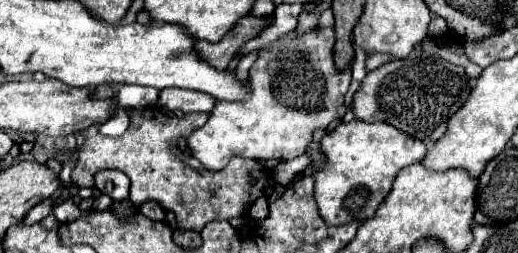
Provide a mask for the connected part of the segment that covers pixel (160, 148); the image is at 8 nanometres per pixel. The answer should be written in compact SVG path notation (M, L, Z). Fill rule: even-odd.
M131 108L129 110L129 128L123 136L111 138L99 134L99 126L93 124L75 136L85 136L83 146L79 148L79 160L71 172L71 182L79 188L95 188L93 176L99 170L121 170L131 180L131 196L129 200L135 206L141 206L147 200L155 200L161 208L175 212L181 230L201 232L203 226L211 220L231 220L241 218L249 212L251 204L263 196L267 186L265 168L261 170L261 162L245 158L231 158L231 162L219 170L209 172L203 168L199 160L189 156L189 152L181 154L177 140L187 138L193 130L203 126L209 118L205 112L185 114L183 118L169 116L161 108ZM253 172L253 176L251 176ZM253 182L253 188L251 188Z

